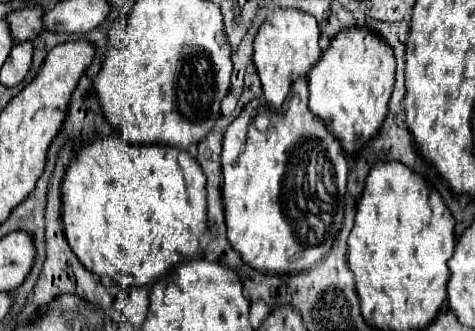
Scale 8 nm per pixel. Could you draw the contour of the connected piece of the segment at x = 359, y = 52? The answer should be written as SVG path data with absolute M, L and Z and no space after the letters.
M364 26L344 28L328 48L320 54L308 72L310 110L326 122L328 130L340 140L344 152L358 152L380 128L388 112L388 100L394 86L394 54L392 48Z

